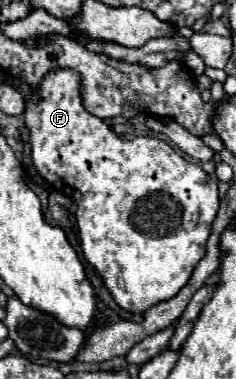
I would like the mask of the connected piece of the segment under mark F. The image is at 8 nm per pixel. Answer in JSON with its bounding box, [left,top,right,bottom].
[25,69,219,313]

